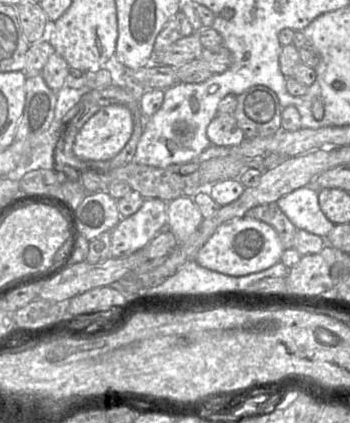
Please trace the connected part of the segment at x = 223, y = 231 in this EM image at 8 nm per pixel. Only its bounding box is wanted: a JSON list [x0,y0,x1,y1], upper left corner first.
[195,216,283,277]

